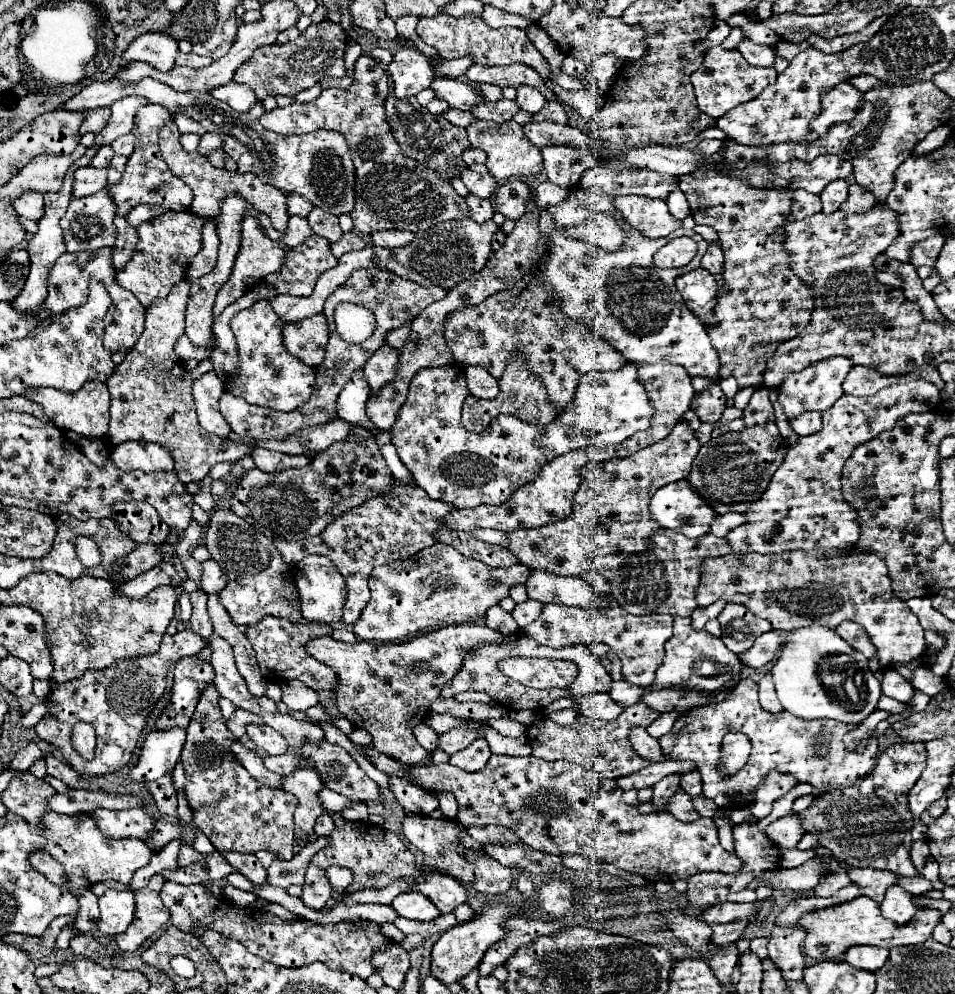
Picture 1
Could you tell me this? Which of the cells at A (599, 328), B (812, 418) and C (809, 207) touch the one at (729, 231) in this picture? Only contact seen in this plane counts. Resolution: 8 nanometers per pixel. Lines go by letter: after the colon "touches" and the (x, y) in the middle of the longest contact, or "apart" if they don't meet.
A: touches (715, 351)
B: apart
C: touches (790, 205)

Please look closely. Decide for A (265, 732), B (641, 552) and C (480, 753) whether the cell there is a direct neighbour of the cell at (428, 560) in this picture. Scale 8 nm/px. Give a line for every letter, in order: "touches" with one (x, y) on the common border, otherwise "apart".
A: apart
B: touches (525, 565)
C: apart

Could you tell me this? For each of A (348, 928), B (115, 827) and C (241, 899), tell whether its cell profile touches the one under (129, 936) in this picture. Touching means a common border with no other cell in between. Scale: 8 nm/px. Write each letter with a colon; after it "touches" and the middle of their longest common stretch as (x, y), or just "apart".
A: touches (163, 902)
B: apart
C: apart

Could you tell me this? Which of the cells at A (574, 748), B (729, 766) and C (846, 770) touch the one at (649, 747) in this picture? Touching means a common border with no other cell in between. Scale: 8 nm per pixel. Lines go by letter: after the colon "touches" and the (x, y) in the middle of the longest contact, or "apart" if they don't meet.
A: touches (631, 744)
B: apart
C: touches (661, 749)

